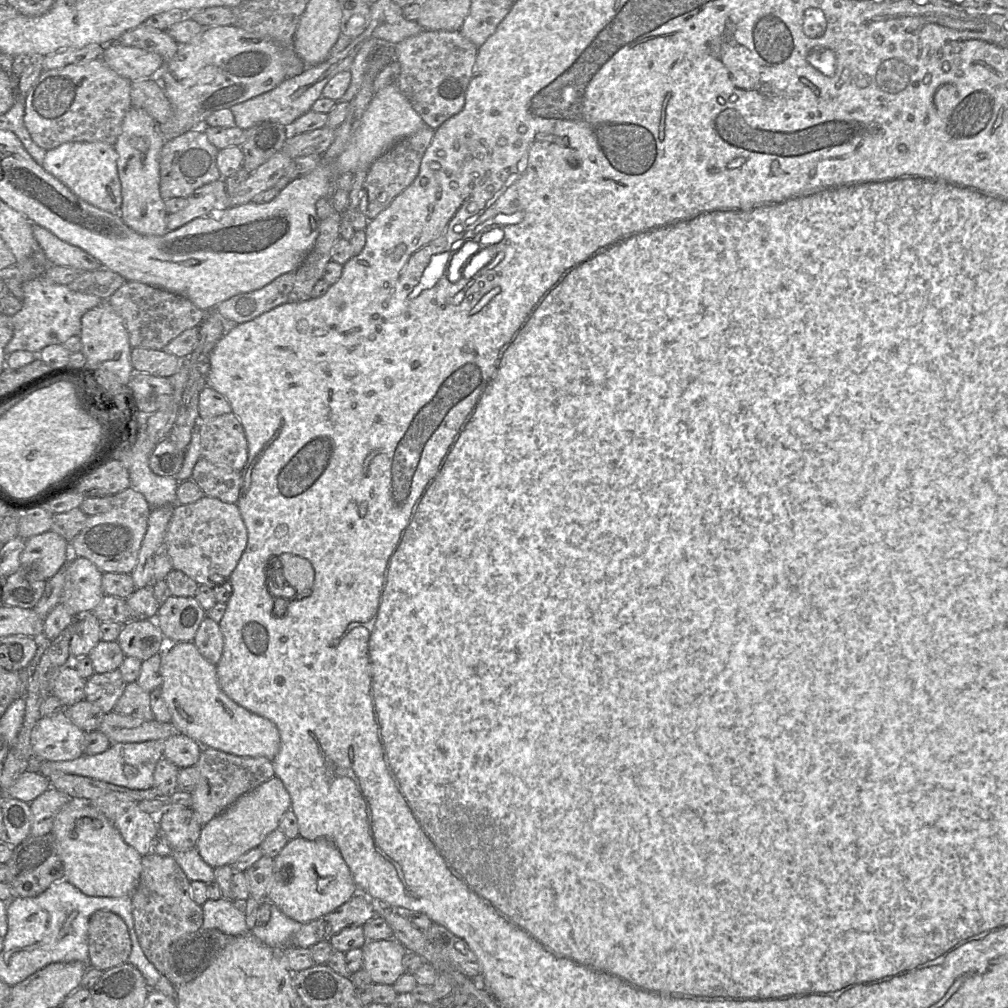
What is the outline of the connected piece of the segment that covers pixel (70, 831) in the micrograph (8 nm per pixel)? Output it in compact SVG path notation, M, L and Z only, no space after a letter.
M72 797L55 817L52 831L64 867L64 877L91 897L131 897L142 871L142 855L128 845L113 822L90 804Z

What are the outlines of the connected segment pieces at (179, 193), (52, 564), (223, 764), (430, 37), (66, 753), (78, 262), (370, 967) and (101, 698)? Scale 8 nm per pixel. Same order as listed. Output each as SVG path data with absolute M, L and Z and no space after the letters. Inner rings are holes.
M202 129L190 130L166 140L160 157L160 195L163 200L187 198L197 188L221 179L216 161L218 152Z
M50 530L26 540L20 566L28 570L27 580L47 581L68 563L70 556L70 543Z
M203 748L194 766L199 772L199 780L191 792L191 809L202 826L235 803L238 798L275 776L272 762L265 757L237 756L213 748Z
M424 30L395 45L395 59L400 64L396 84L433 130L463 109L477 51L477 46L460 31Z
M64 711L42 717L31 733L35 758L45 761L66 761L84 753L85 733L66 716Z
M32 224L33 235L46 255L49 265L72 267L83 272L102 268L101 263L88 252L59 239L46 228Z
M395 939L367 941L363 950L363 969L374 984L393 985L403 974L407 949Z
M118 669L102 674L94 673L86 679L85 700L98 705L104 713L108 713L114 709L126 686L127 683Z

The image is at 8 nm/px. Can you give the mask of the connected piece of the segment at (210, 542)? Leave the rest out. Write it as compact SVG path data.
M208 496L191 504L176 504L164 538L173 568L184 572L199 585L211 588L222 585L229 580L247 546L247 542L247 528L237 503L226 503L218 498Z

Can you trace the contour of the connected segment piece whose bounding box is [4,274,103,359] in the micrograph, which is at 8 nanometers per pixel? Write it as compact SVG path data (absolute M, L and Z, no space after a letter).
M45 274L38 278L23 282L22 290L24 300L21 309L11 317L13 325L13 335L4 348L5 359L15 351L29 351L39 353L43 348L63 344L71 336L80 336L81 318L90 309L102 303L102 299L95 295L73 291L67 285L55 284L46 279Z

